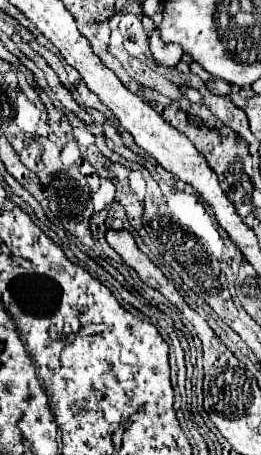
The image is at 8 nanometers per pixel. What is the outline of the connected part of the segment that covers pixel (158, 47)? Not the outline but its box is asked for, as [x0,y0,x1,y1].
[149,29,183,67]

